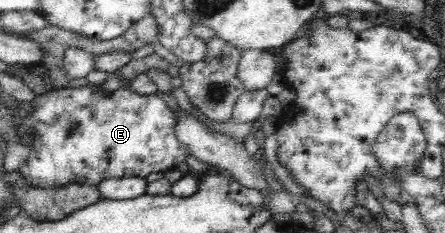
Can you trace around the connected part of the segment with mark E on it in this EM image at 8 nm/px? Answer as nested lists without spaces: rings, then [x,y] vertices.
[[[91,84],[48,91],[26,105],[26,112],[20,117],[20,126],[24,128],[24,133],[29,132],[29,128],[38,132],[36,143],[30,145],[32,151],[28,161],[19,168],[22,175],[28,178],[29,187],[61,187],[65,183],[74,183],[76,178],[86,178],[85,185],[93,186],[106,178],[145,178],[151,172],[182,167],[185,157],[190,154],[188,148],[175,138],[171,109],[155,94],[138,95],[126,84],[110,94],[104,94]]]

